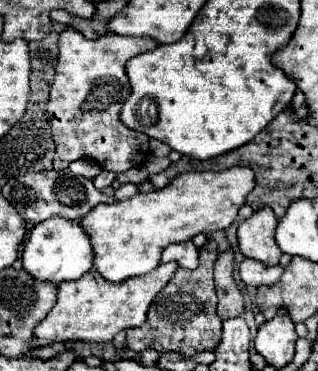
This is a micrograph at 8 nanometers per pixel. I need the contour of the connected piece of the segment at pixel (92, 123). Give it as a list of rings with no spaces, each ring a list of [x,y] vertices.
[[[65,29],[59,37],[59,65],[57,65],[57,77],[51,85],[49,103],[47,103],[47,117],[53,127],[53,137],[57,143],[55,149],[55,169],[65,169],[67,163],[75,159],[93,159],[95,163],[107,167],[107,171],[123,173],[131,167],[141,167],[149,157],[149,137],[139,135],[131,131],[127,125],[121,123],[121,107],[123,101],[131,95],[129,77],[125,71],[125,63],[145,51],[151,51],[159,47],[159,43],[151,37],[123,37],[109,33],[99,39],[87,39],[75,29]]]

